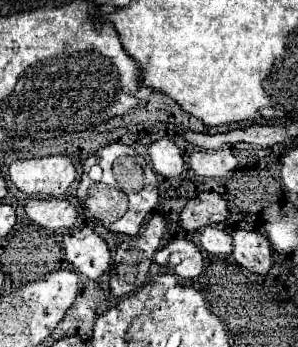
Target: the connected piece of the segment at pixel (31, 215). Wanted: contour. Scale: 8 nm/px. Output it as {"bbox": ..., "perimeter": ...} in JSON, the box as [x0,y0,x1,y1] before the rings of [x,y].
{"bbox":[24,199,78,229],"perimeter":[[[28,199],[24,213],[30,221],[46,229],[72,227],[78,219],[78,209],[68,199]]]}

